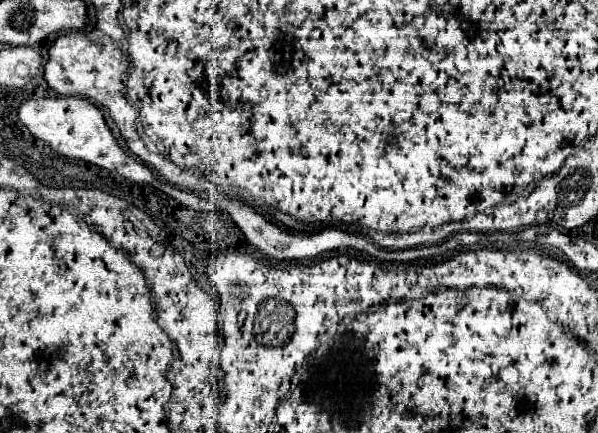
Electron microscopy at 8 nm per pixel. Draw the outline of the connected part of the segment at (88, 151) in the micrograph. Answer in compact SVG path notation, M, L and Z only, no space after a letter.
M69 96L69 98L31 98L21 104L19 120L31 130L31 134L35 138L47 142L55 152L59 152L67 158L83 160L83 162L113 170L113 172L117 172L137 184L153 184L155 182L153 172L150 174L150 170L143 165L143 162L127 156L123 152L123 148L115 140L113 132L105 124L103 112L97 106L93 106L89 100L75 98L75 96Z

